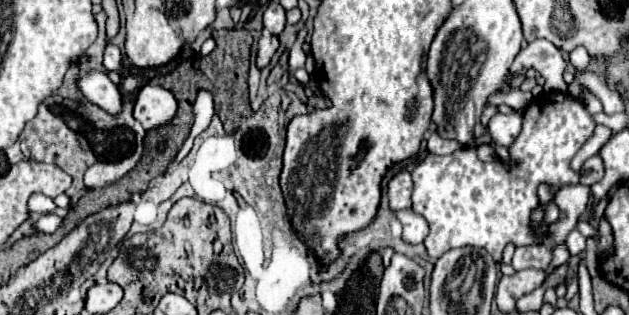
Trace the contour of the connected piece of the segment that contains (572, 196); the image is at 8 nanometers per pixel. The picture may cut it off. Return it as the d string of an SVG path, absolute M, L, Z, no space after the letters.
M568 184L558 188L554 204L560 210L560 218L550 224L548 238L554 244L554 248L552 248L552 262L546 272L564 264L570 258L570 252L566 248L566 236L576 228L580 214L588 206L588 198L590 198L590 188L584 184Z

